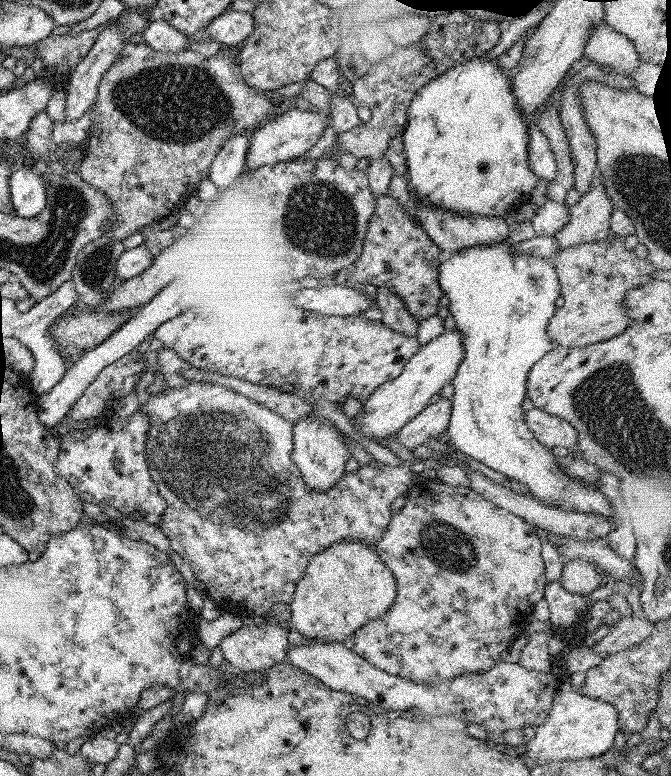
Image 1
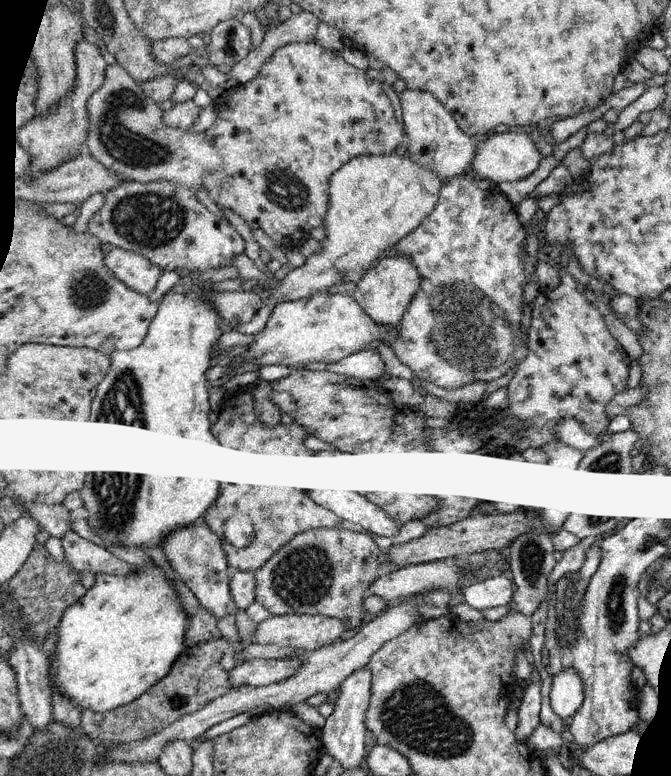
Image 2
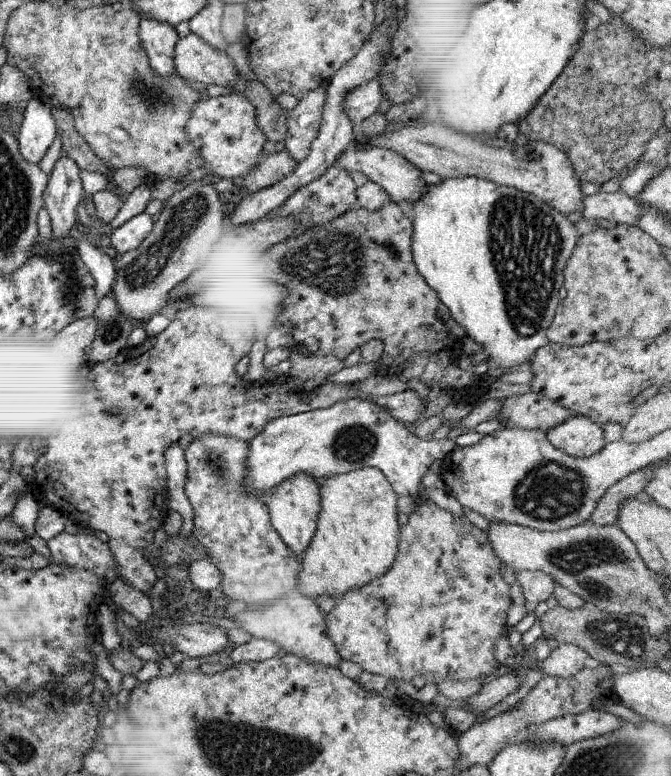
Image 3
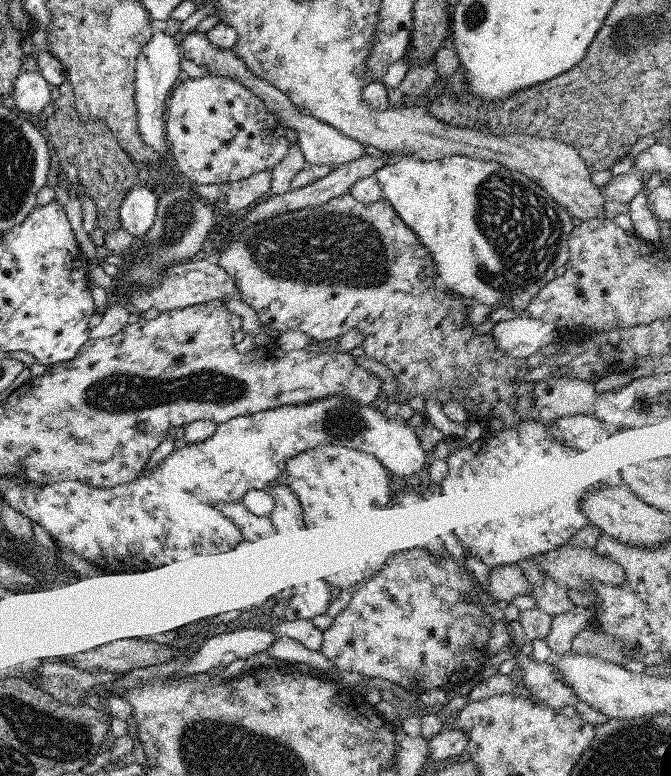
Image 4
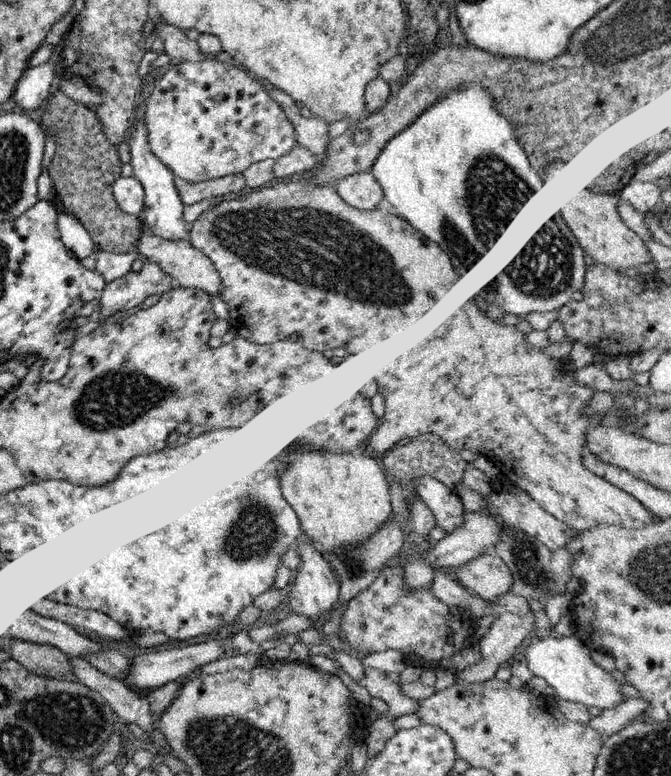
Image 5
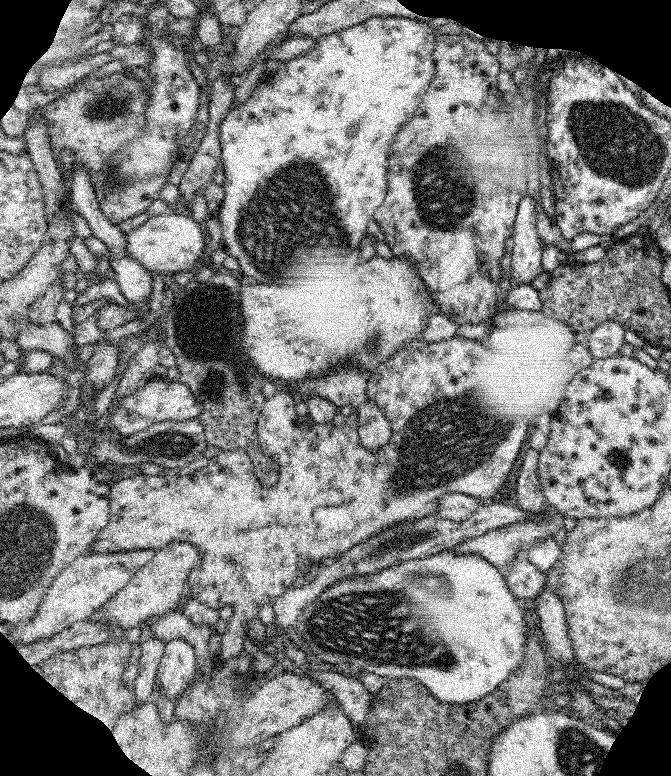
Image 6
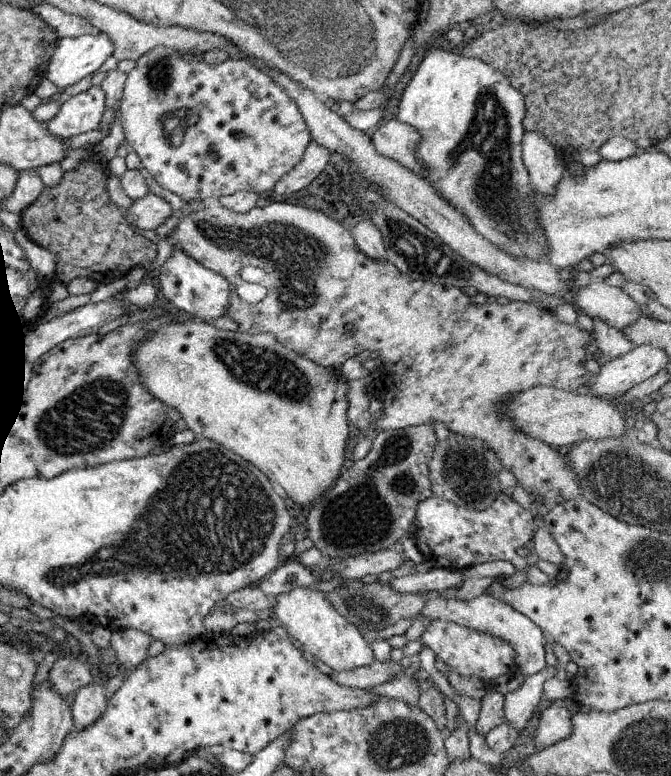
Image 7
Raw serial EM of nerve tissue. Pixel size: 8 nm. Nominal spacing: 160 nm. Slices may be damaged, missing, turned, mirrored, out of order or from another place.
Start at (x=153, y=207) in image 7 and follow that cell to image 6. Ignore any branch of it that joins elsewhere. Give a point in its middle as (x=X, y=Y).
(x=579, y=356)

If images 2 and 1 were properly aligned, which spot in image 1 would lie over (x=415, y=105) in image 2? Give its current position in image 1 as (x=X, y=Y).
(x=336, y=669)

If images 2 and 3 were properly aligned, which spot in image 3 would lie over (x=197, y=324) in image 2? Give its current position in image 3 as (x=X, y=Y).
(x=483, y=391)

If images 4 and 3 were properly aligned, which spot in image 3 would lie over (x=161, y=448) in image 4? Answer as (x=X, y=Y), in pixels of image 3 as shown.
(x=169, y=475)

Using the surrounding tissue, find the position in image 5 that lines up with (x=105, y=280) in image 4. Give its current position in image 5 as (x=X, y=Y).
(x=100, y=277)

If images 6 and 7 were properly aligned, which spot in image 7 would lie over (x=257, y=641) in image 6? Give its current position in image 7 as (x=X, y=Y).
(x=588, y=308)

